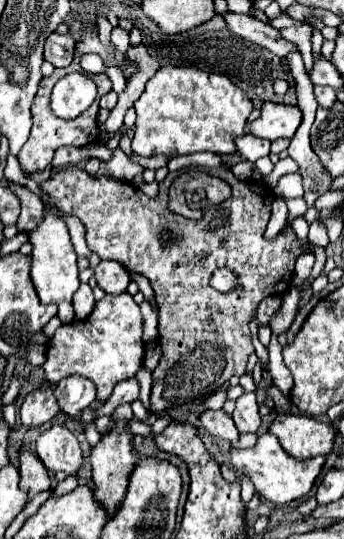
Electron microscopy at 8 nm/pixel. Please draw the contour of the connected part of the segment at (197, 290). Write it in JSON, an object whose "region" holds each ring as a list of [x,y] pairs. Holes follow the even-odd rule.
{"region":[[[77,166],[61,168],[49,180],[39,184],[47,194],[47,204],[67,216],[77,216],[83,222],[91,252],[101,260],[123,264],[127,272],[145,276],[155,290],[163,358],[153,370],[151,412],[195,404],[219,390],[231,376],[243,376],[247,358],[253,352],[249,322],[259,302],[273,294],[281,296],[289,288],[297,258],[305,252],[313,252],[311,246],[305,248],[299,242],[291,226],[281,230],[273,240],[265,240],[263,232],[271,216],[271,202],[275,200],[271,188],[267,192],[255,184],[253,192],[251,182],[241,182],[233,172],[223,168],[189,166],[177,174],[191,168],[221,176],[231,184],[233,192],[229,200],[203,208],[201,220],[189,220],[169,212],[169,176],[159,182],[159,194],[155,198],[145,196],[129,182],[111,180],[111,176],[95,178]],[[163,230],[173,234],[167,242],[161,240]],[[223,266],[239,274],[241,288],[221,294],[209,286],[211,272]]]}

